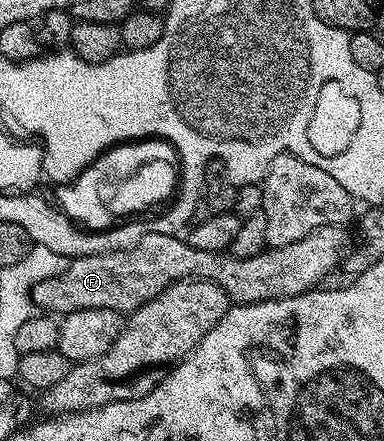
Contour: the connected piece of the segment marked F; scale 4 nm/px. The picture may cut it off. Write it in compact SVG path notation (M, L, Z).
M343 225L320 226L310 231L302 240L294 240L294 244L266 248L258 256L233 258L228 252L202 252L202 248L194 248L183 237L176 234L147 234L142 236L133 246L124 250L108 250L105 254L81 254L73 257L58 276L50 280L42 280L32 290L32 305L44 312L56 316L73 314L79 310L90 308L106 308L131 312L142 304L154 300L165 288L175 282L185 282L188 278L201 278L207 282L218 284L228 294L233 303L249 306L255 302L278 300L305 294L307 290L317 289L327 274L341 269L342 263L350 249L348 234Z

